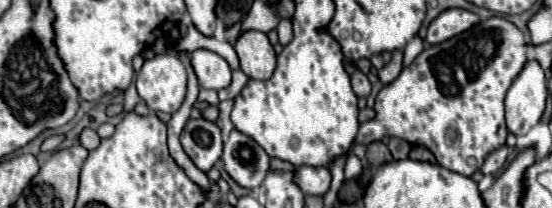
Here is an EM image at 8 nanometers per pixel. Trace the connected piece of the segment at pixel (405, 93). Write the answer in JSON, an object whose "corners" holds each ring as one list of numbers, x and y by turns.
{"corners":[[503,17,481,21,475,29,469,29,445,43,423,49,417,59,409,67,405,67,391,85,385,85,379,91,375,99,377,117,375,121,361,123,355,143,369,145,383,137,399,137,411,145,425,145,435,155,441,167,459,175,473,175,481,169,485,157,491,151,505,145,509,131,505,125,503,99,511,81,517,77,527,61,525,49,527,41,523,33]]}

